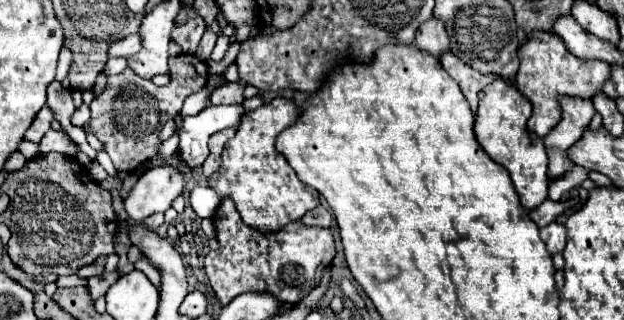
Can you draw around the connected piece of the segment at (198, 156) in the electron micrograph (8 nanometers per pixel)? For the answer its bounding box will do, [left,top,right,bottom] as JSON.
[178,104,242,166]

